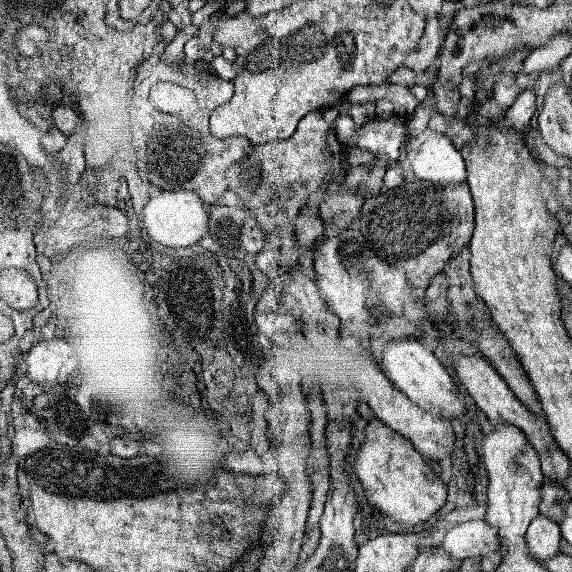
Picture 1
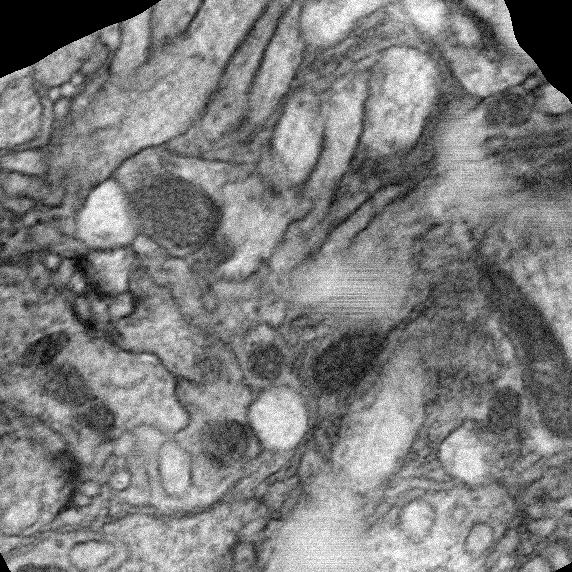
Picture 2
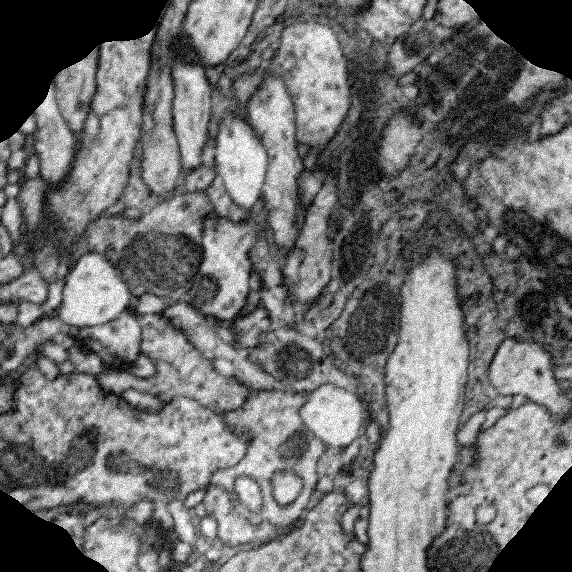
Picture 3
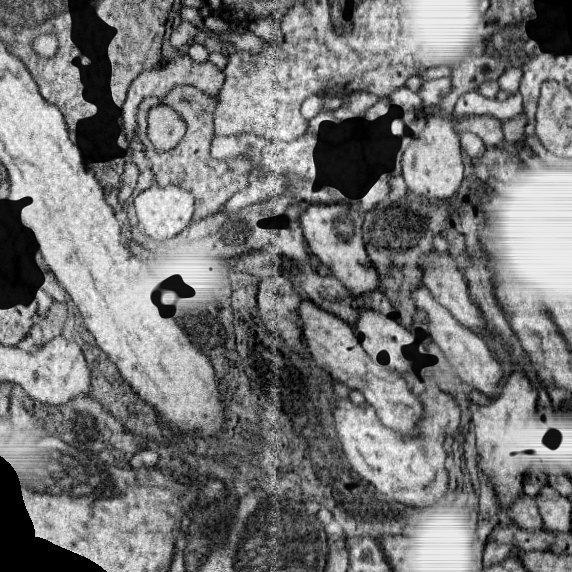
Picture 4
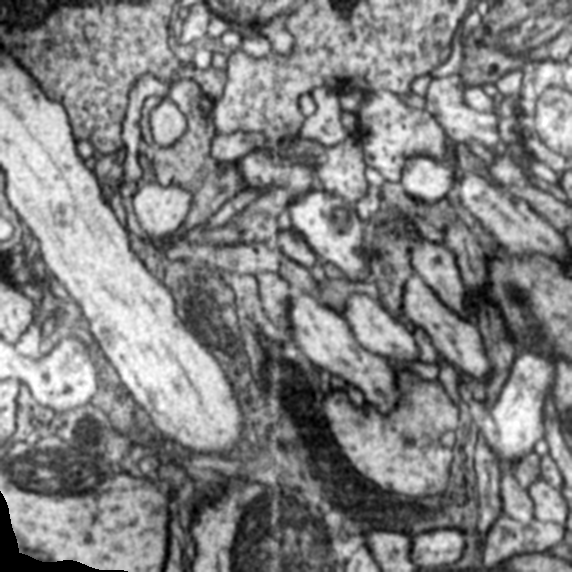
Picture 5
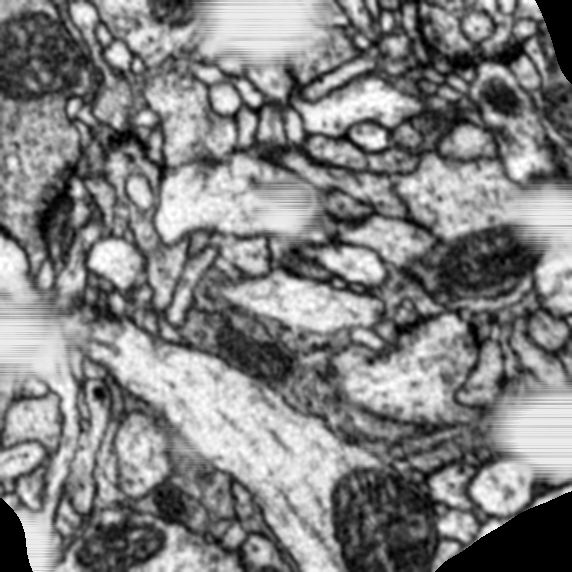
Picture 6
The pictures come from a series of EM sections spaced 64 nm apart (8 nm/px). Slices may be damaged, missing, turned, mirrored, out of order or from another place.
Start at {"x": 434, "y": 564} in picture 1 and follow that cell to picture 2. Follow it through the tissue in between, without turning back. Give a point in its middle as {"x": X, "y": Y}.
{"x": 464, "y": 32}

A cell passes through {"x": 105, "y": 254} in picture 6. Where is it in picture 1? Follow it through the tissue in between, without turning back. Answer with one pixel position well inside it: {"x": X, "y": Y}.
{"x": 175, "y": 219}

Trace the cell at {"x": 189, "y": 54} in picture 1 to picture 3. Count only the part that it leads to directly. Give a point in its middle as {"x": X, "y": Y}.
{"x": 207, "y": 527}

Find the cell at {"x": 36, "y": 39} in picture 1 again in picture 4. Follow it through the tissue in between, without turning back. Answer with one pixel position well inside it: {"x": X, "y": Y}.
{"x": 46, "y": 46}

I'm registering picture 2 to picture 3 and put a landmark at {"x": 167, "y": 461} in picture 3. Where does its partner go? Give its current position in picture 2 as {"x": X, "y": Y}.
{"x": 108, "y": 401}

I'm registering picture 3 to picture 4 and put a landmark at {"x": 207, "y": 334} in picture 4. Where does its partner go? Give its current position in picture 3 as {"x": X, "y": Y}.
{"x": 378, "y": 298}

